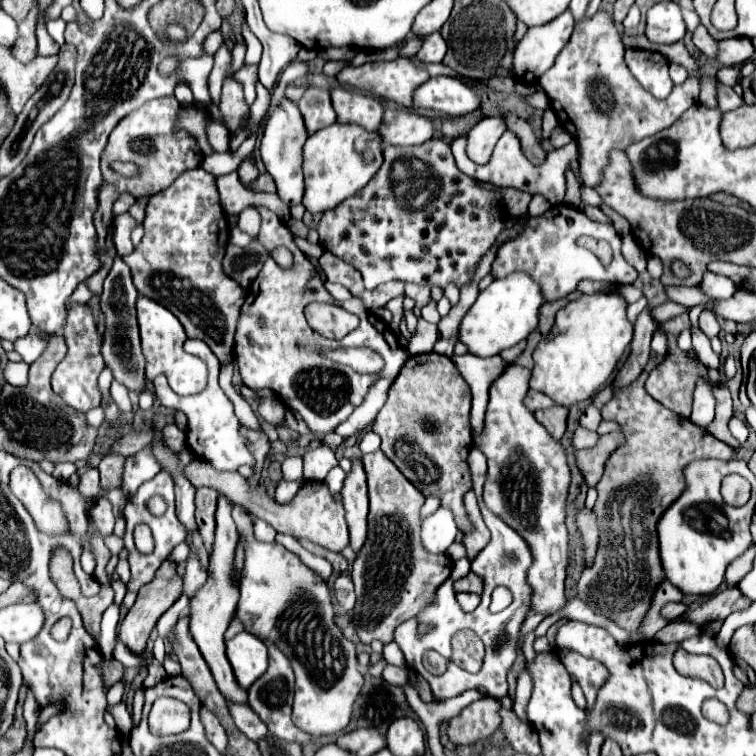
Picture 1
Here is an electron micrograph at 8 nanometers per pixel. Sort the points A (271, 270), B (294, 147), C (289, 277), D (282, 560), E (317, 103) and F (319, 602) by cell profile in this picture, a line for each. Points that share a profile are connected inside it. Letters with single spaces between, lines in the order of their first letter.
A C
B
D F
E

